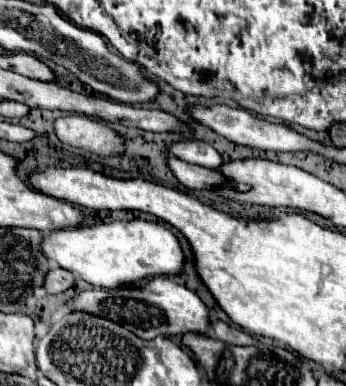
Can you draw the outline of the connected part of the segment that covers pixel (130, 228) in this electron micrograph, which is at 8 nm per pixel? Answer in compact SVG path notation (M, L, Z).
M148 220L86 224L56 230L44 238L42 250L52 262L100 288L130 286L154 276L178 276L184 272L186 262L176 234L162 224Z

